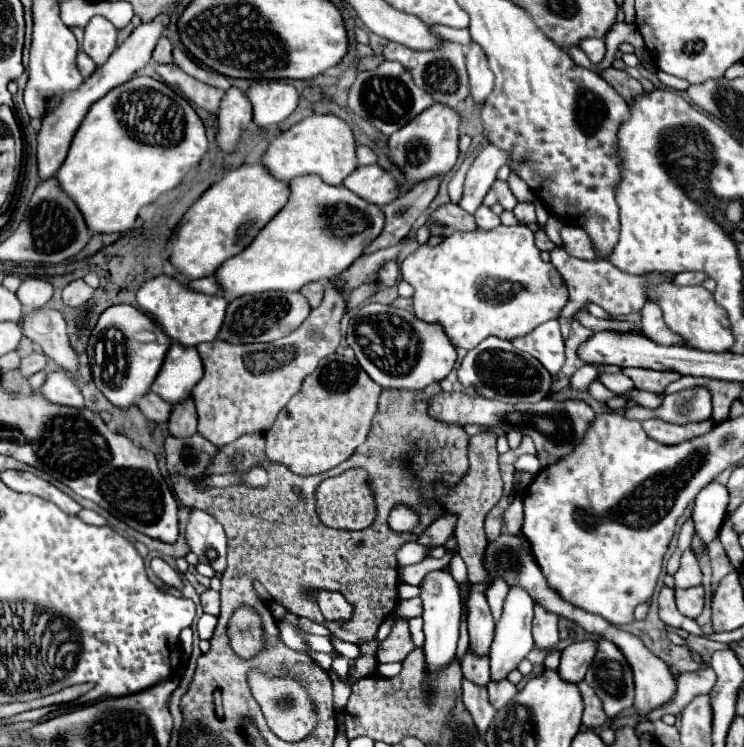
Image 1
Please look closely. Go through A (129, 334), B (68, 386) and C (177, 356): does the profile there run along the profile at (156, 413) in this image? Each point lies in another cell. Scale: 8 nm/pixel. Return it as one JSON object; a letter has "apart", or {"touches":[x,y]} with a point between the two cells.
{"A":{"touches":[142,397]},"B":"apart","C":{"touches":[161,397]}}

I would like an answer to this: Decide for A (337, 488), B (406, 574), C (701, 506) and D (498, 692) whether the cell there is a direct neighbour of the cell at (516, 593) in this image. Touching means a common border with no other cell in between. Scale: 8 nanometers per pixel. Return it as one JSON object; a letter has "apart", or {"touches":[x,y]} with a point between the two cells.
{"A":"apart","B":"apart","C":"apart","D":{"touches":[499,679]}}

